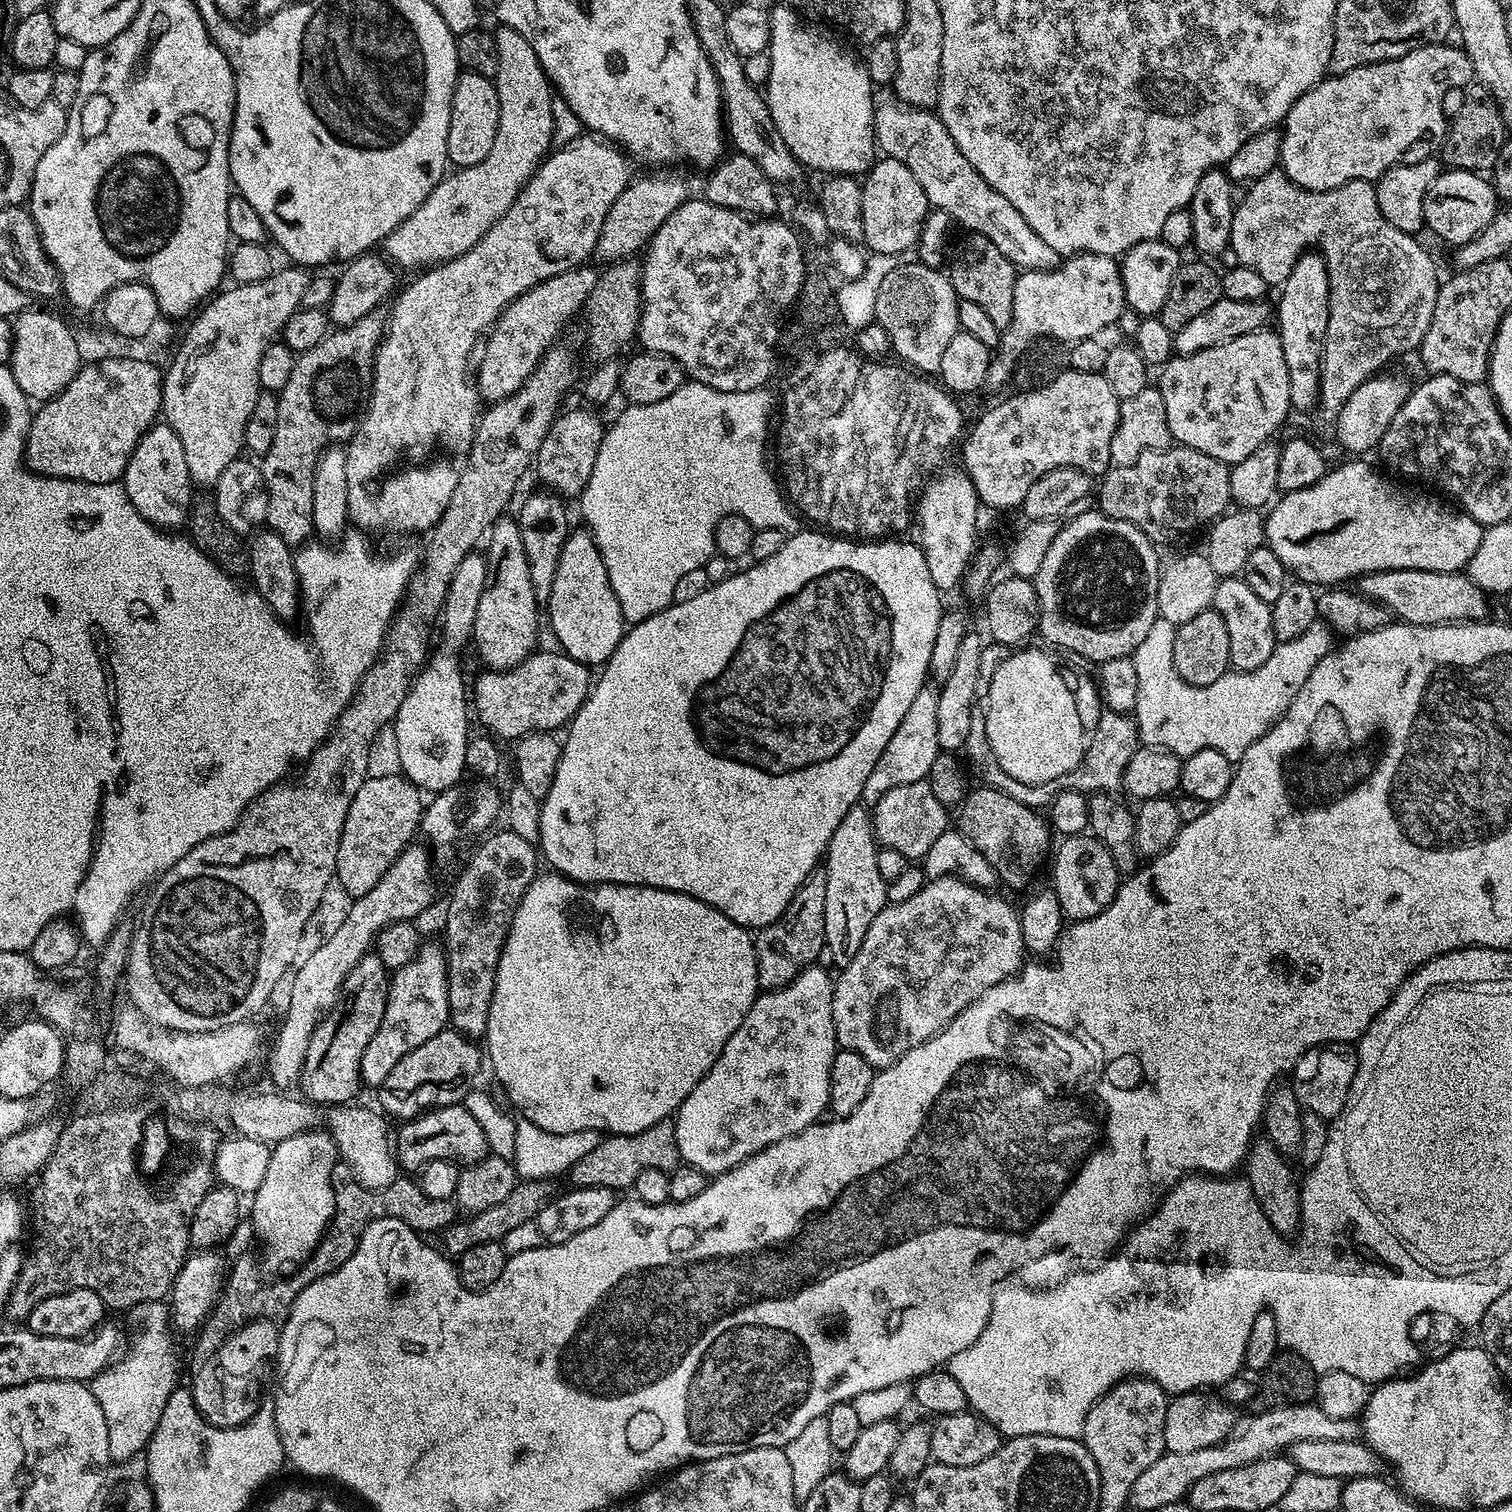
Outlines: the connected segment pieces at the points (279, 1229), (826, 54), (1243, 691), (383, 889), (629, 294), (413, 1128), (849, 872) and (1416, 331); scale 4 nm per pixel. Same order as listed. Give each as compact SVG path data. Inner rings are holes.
M326 1130L299 1132L272 1148L270 1166L266 1166L266 1178L262 1178L262 1186L258 1186L258 1190L251 1197L250 1213L256 1240L264 1243L262 1264L267 1271L269 1268L270 1271L276 1272L272 1274L291 1274L316 1251L336 1212L336 1192L332 1189L332 1168L336 1163L336 1143Z
M787 6L771 9L770 19L772 21L772 40L778 42L780 40L780 49L774 52L771 57L772 69L770 70L768 83L766 85L766 96L768 99L768 109L772 112L774 118L774 126L778 126L778 134L782 134L782 142L786 142L786 146L790 150L790 154L794 154L794 158L799 164L804 165L805 169L812 170L817 168L823 174L864 174L872 167L874 157L878 152L876 142L876 131L872 125L872 119L876 117L876 104L872 100L872 91L874 85L870 74L864 68L863 59L859 55L855 56L842 41L836 36L831 36L828 32L823 32L820 28L815 28L812 24L803 24L801 13L796 9Z
M1158 618L1154 626L1150 626L1146 638L1142 638L1142 642L1132 653L1131 658L1134 667L1138 669L1138 702L1134 709L1134 721L1139 743L1150 748L1172 752L1181 758L1209 748L1226 754L1226 758L1234 762L1239 761L1251 744L1258 742L1262 734L1272 729L1273 724L1280 719L1280 715L1290 706L1290 702L1294 702L1298 690L1302 690L1303 684L1306 683L1306 678L1310 678L1310 670L1314 670L1314 666L1318 666L1318 662L1322 662L1322 658L1326 658L1326 654L1334 647L1332 629L1323 622L1315 622L1296 638L1277 643L1270 658L1266 658L1262 666L1249 672L1229 670L1225 672L1219 684L1199 688L1187 684L1178 674L1178 670L1174 670L1176 630L1177 625Z
M413 842L404 848L390 866L390 870L386 870L386 874L378 878L378 886L353 899L342 926L326 938L314 954L303 957L295 965L290 976L292 985L288 988L288 1009L284 1012L284 1021L276 1034L272 1053L268 1056L268 1076L277 1084L277 1089L288 1090L291 1084L292 1087L299 1085L300 1071L306 1062L306 1050L310 1046L314 1030L340 999L340 987L346 982L350 970L354 970L357 962L369 955L380 931L394 922L415 921L416 916L422 915L435 902L436 888L432 885L433 861L430 859L429 849L421 844Z
M629 258L609 263L605 272L596 277L594 290L582 309L583 319L588 319L588 352L593 361L617 359L620 351L628 343L637 339L640 331L640 274L642 264L639 259Z
M451 1104L450 1107L432 1109L413 1120L399 1125L400 1130L394 1138L394 1147L399 1167L414 1174L430 1161L452 1161L463 1167L477 1164L490 1154L482 1127L464 1104Z
M864 806L848 811L846 818L838 822L838 830L834 830L828 843L827 853L822 861L822 871L826 878L824 942L827 955L832 955L836 966L850 963L854 954L858 954L858 946L862 946L866 930L870 930L870 922L874 922L884 905L889 903L888 884L882 874L878 874L877 847L872 812Z
M1283 170L1266 174L1247 185L1244 197L1239 197L1234 207L1234 218L1228 243L1238 256L1238 264L1250 270L1264 272L1264 260L1272 256L1272 248L1284 248L1288 244L1288 228L1320 228L1319 251L1328 267L1330 298L1328 299L1328 321L1324 339L1324 357L1320 363L1320 403L1318 413L1328 426L1335 425L1343 404L1358 386L1375 376L1403 352L1415 353L1430 322L1434 318L1434 306L1438 302L1438 290L1442 276L1436 273L1432 256L1416 241L1411 232L1392 228L1390 222L1378 210L1376 185L1371 180L1351 180L1334 190L1315 192L1299 188ZM1392 244L1385 252L1376 252L1372 245Z

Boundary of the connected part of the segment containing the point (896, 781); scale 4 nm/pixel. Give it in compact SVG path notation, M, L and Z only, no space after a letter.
M925 686L922 690L918 690L918 698L914 698L913 705L906 710L902 723L895 730L882 756L878 758L878 762L866 778L861 801L867 807L875 807L875 804L885 796L886 791L892 790L894 786L909 785L910 782L920 781L927 777L935 758L941 751L938 742L939 697L939 691L935 687Z

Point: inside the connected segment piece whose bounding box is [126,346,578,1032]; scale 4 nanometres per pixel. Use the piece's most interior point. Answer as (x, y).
(220, 930)

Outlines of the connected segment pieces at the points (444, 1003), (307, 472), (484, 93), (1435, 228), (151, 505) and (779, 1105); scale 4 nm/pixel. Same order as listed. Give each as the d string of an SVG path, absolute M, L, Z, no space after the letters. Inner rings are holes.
M421 943L418 954L406 966L391 973L388 1001L378 1030L370 1038L360 1063L360 1078L372 1090L386 1082L386 1074L410 1050L422 1046L426 1038L434 1038L448 1024L448 958L439 943Z
M374 311L366 318L358 318L358 322L337 327L318 346L299 353L290 379L278 393L278 430L274 430L274 446L262 458L262 469L268 491L266 524L287 544L303 545L313 535L316 463L329 446L351 440L368 407L372 362L386 327L385 317L380 315Z
M461 71L456 78L454 98L450 106L450 134L446 134L446 154L448 155L449 165L456 168L478 166L478 162L482 162L482 158L486 158L486 154L490 154L490 150L494 147L494 138L498 138L499 117L498 90L496 89L495 79L491 76Z
M1452 168L1441 171L1434 178L1430 190L1426 190L1424 223L1427 231L1432 231L1438 239L1445 240L1451 246L1459 246L1470 242L1470 238L1474 238L1478 230L1486 230L1497 207L1496 189L1481 173L1468 172L1465 168Z
M166 422L152 425L139 440L124 471L122 487L134 508L157 528L178 530L187 523L194 485L189 478L181 439Z
M820 967L803 968L798 974L798 978L794 978L785 988L761 991L757 995L756 1001L752 1003L752 1008L746 1014L746 1018L742 1018L742 1026L738 1026L738 1030L734 1030L734 1034L730 1038L730 1042L726 1042L726 1046L714 1062L714 1066L704 1075L702 1082L698 1082L698 1086L694 1086L694 1090L690 1090L688 1097L680 1103L680 1107L674 1113L674 1123L676 1125L676 1145L683 1163L702 1170L709 1178L715 1178L728 1172L734 1166L738 1166L746 1158L766 1150L766 1146L776 1144L780 1140L785 1140L806 1130L823 1117L820 1115L828 1108L828 1095L830 1094L830 1066L836 1057L838 1045L834 1030L834 1010L832 1009L834 980L831 975L828 977L826 969Z

